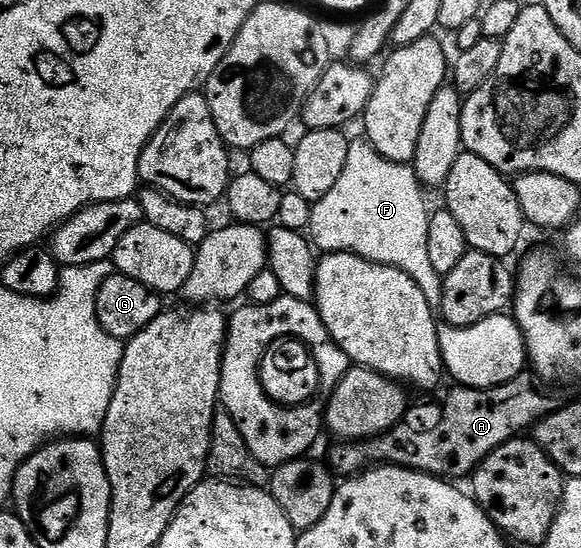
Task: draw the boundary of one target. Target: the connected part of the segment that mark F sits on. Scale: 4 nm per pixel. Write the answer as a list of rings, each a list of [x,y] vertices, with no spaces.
[[[354,138],[339,181],[335,181],[327,197],[313,204],[308,238],[321,253],[347,251],[373,263],[397,267],[417,282],[434,309],[440,308],[443,277],[435,273],[427,253],[431,207],[425,204],[424,193],[423,184],[410,164],[387,161],[368,139]]]

